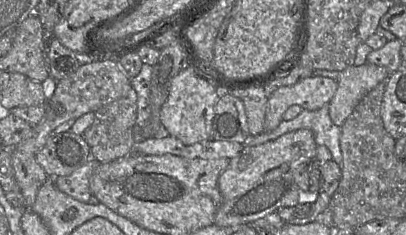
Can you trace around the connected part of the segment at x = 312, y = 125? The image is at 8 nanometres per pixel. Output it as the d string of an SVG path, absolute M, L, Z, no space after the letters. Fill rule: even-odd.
M329 103L324 104L316 111L303 109L297 117L289 121L282 120L280 124L270 132L263 132L257 136L249 135L243 145L260 145L299 129L311 130L314 134L316 144L327 147L331 152L332 160L341 166L343 161L340 148L341 127L332 122L329 115Z

